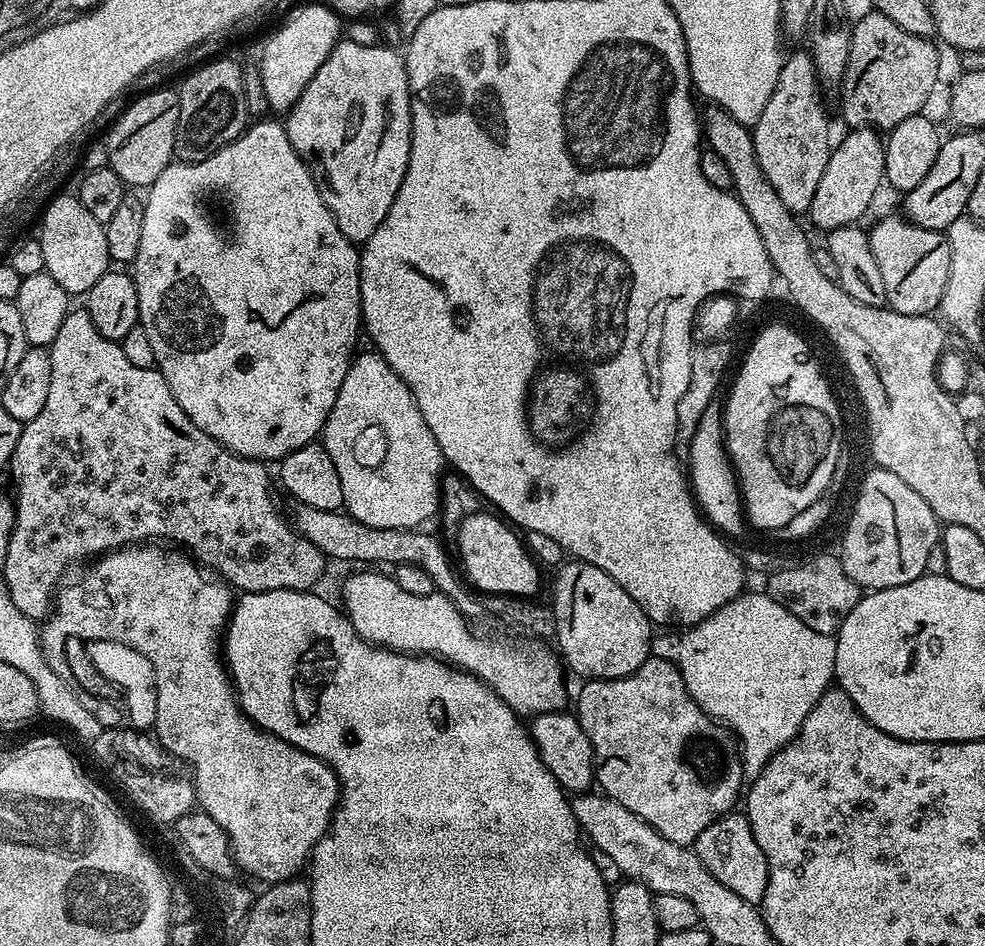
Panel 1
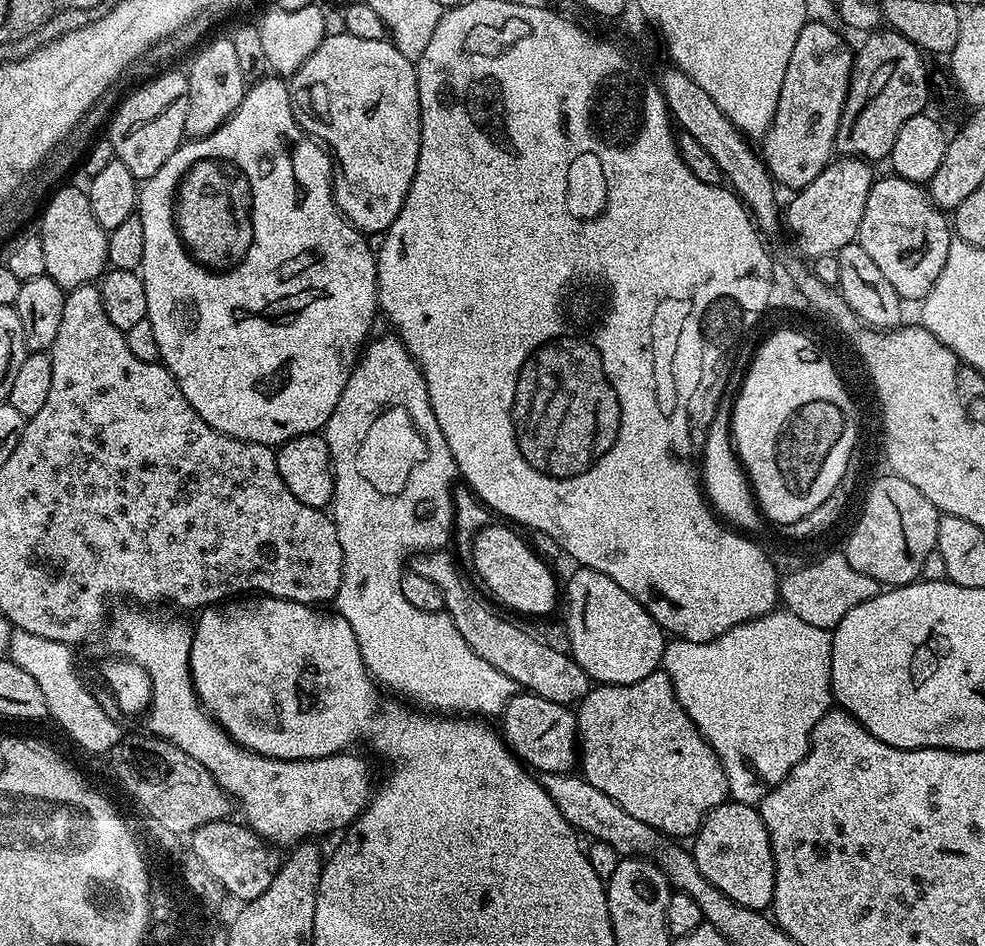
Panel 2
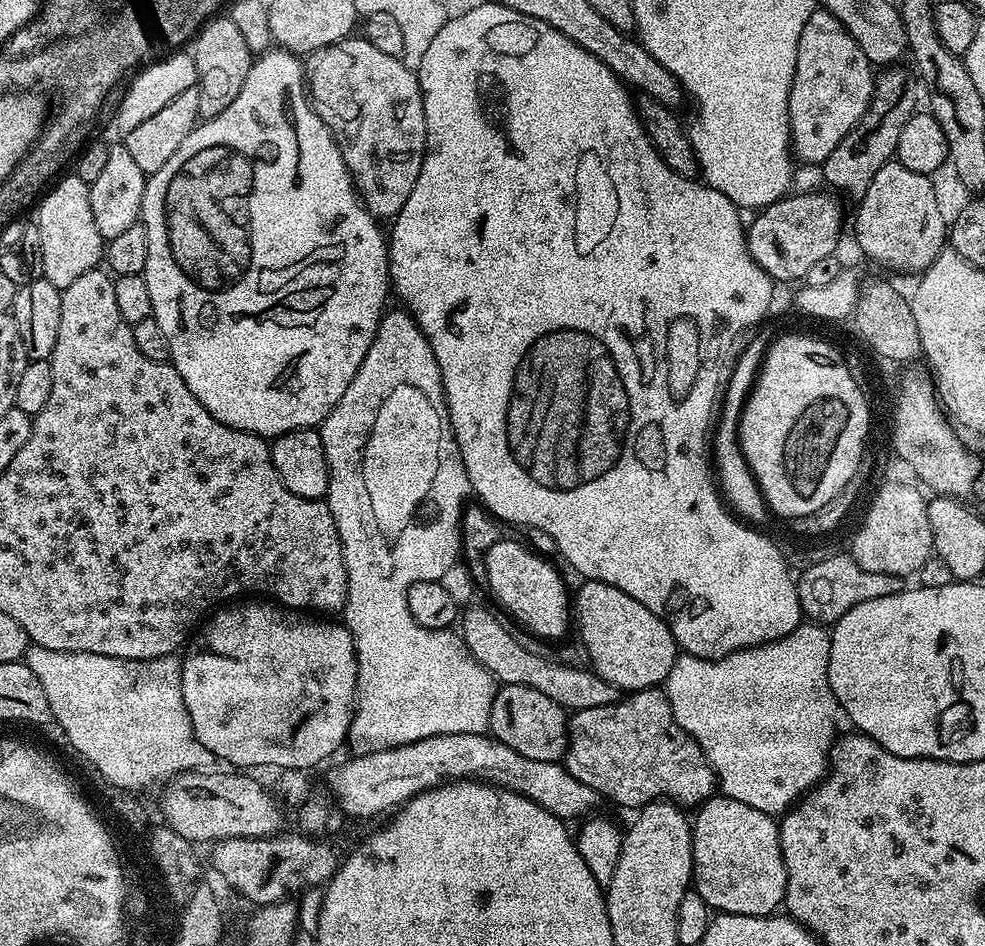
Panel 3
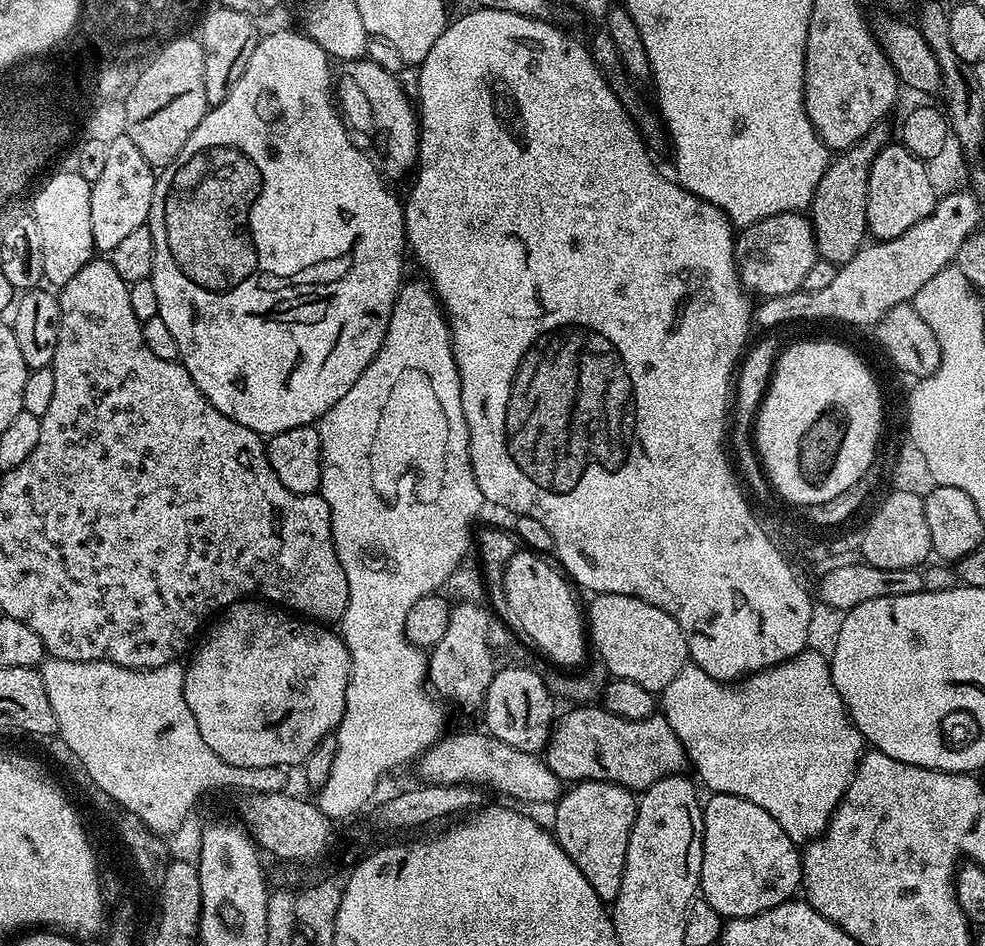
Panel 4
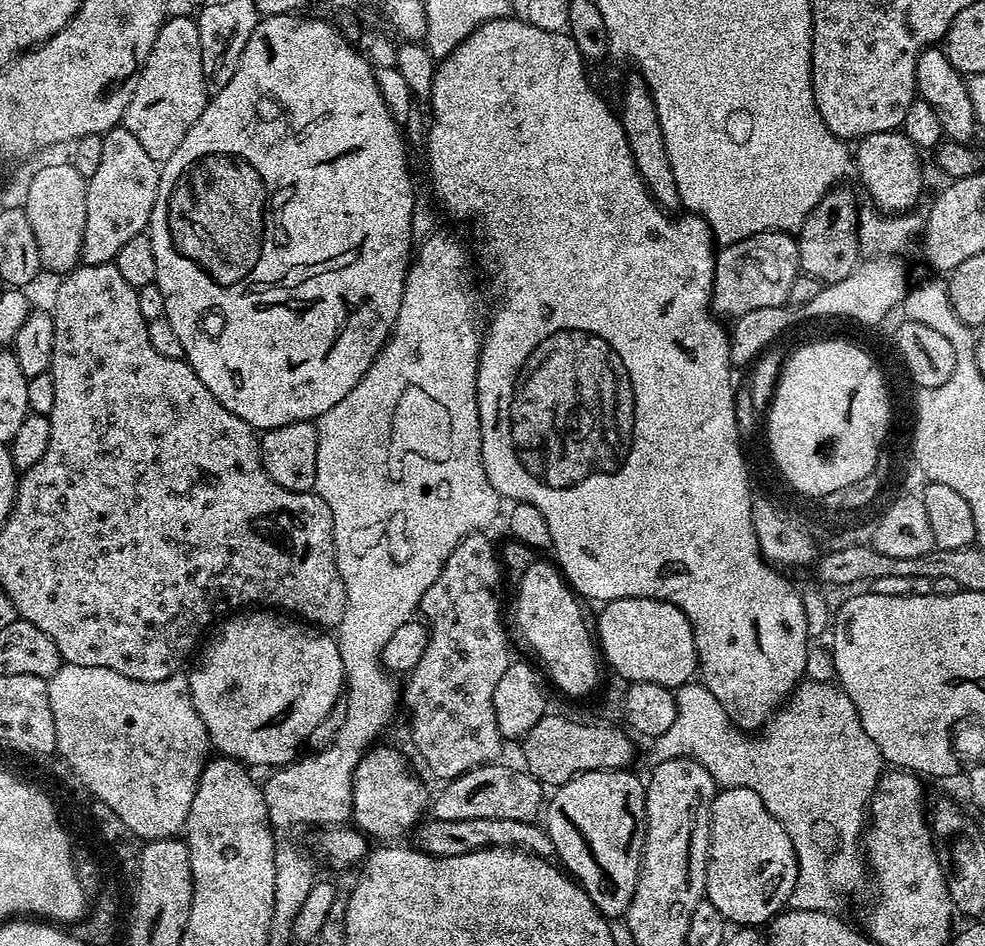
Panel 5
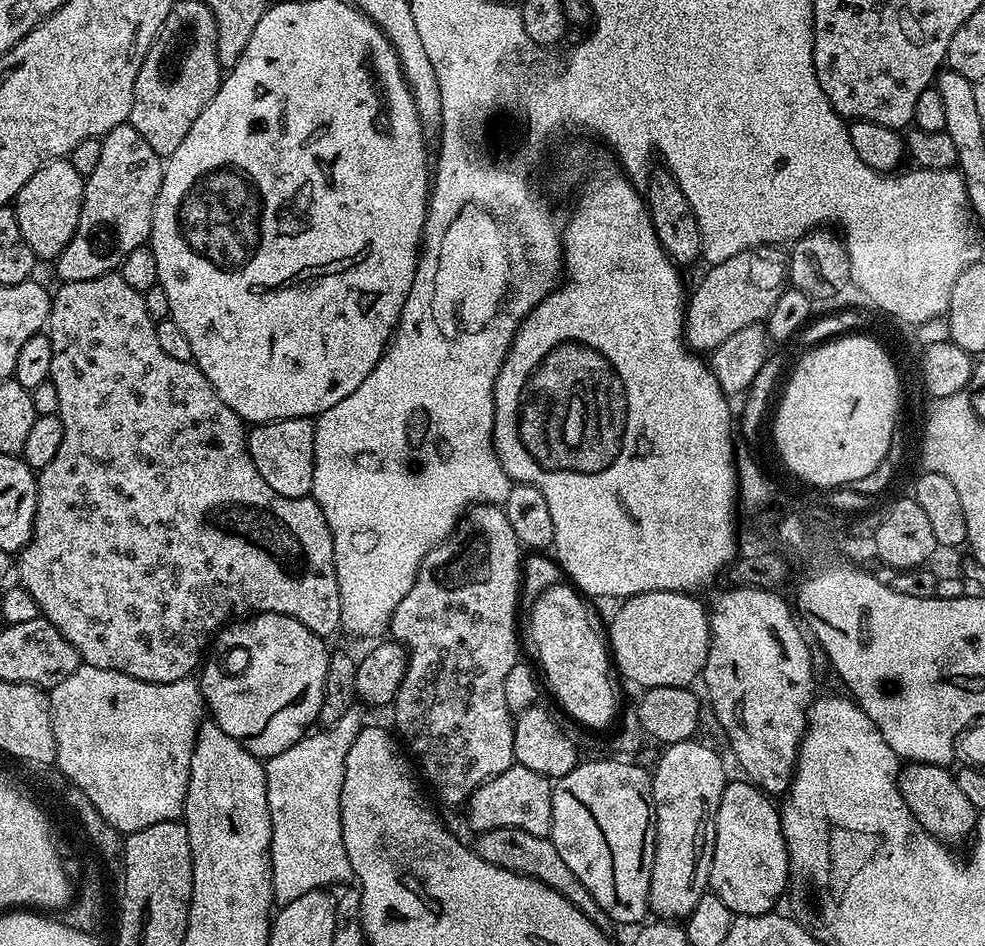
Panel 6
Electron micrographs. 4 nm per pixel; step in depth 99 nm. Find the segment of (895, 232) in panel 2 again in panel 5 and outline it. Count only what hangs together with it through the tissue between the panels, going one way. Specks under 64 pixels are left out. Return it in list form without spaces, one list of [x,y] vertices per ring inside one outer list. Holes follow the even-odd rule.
[[[903,131],[879,132],[864,136],[854,148],[854,168],[873,200],[875,207],[885,214],[908,214],[920,200],[926,188],[921,153],[904,136]]]

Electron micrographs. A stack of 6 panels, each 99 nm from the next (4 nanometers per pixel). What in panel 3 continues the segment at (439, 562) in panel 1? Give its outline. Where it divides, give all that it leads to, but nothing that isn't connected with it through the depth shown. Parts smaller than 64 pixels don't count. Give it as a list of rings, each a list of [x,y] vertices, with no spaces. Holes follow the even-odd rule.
[[[465,607],[458,632],[469,654],[482,666],[486,666],[486,670],[490,670],[490,674],[501,685],[530,686],[541,694],[546,694],[546,698],[558,702],[558,706],[569,713],[594,710],[594,706],[610,706],[621,699],[621,689],[603,680],[596,672],[588,668],[571,668],[569,664],[559,663],[552,658],[547,660],[546,657],[531,652],[494,613],[487,612],[484,608]]]

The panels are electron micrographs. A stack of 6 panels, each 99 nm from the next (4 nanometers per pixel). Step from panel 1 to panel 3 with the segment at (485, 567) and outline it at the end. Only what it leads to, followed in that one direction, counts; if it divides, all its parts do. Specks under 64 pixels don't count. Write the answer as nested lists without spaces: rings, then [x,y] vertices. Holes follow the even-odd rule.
[[[502,538],[490,546],[490,550],[484,559],[486,562],[486,578],[488,579],[487,591],[496,595],[496,600],[512,612],[516,620],[521,620],[530,631],[536,636],[545,636],[548,640],[559,641],[564,631],[570,628],[570,592],[564,589],[564,580],[551,568],[545,557],[535,553],[528,547],[527,543]]]

